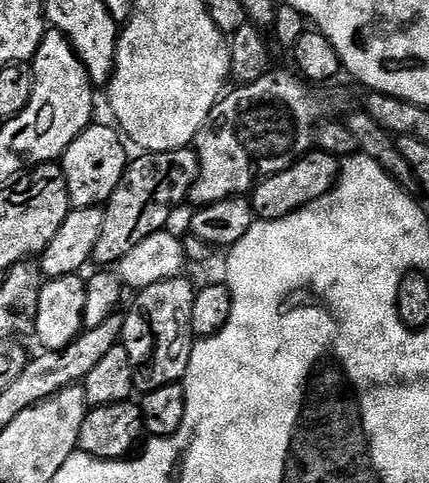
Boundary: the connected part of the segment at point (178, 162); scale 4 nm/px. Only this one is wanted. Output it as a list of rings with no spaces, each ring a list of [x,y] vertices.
[[[193,149],[173,150],[159,154],[142,152],[137,156],[139,158],[135,162],[133,159],[127,165],[116,192],[112,192],[112,196],[104,204],[104,228],[100,228],[100,236],[96,240],[93,257],[93,261],[99,262],[102,265],[99,267],[102,268],[113,267],[121,258],[128,256],[128,252],[132,252],[132,248],[136,248],[136,244],[140,244],[140,240],[152,236],[158,230],[167,229],[168,223],[166,221],[169,220],[170,213],[182,201],[185,203],[189,199],[194,181],[198,179],[198,155]]]

